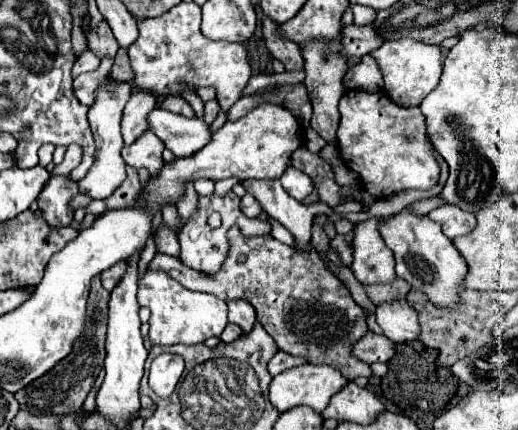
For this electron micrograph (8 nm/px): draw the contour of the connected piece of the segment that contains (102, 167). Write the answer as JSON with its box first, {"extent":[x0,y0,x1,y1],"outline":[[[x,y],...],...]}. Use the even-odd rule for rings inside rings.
{"extent":[78,74,132,200],"outline":[[[106,74],[100,80],[100,88],[96,90],[96,102],[88,110],[88,120],[90,120],[94,138],[96,138],[96,160],[94,160],[92,168],[88,170],[88,174],[78,182],[78,186],[80,186],[82,194],[90,194],[94,200],[108,198],[126,180],[126,164],[120,156],[120,150],[124,146],[122,134],[120,134],[120,120],[122,120],[124,106],[130,100],[130,92],[132,92],[130,84],[114,80],[110,74]],[[110,86],[112,86],[112,90],[110,90]]]}

